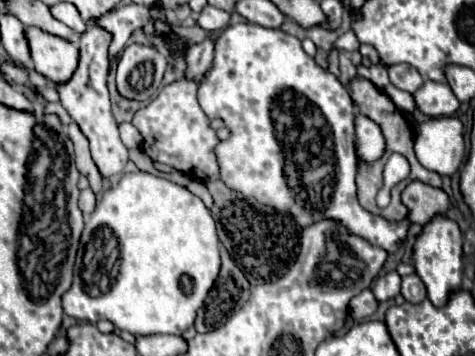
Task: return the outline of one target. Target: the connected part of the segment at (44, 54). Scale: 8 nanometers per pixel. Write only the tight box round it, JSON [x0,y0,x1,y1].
[26,27,78,83]

